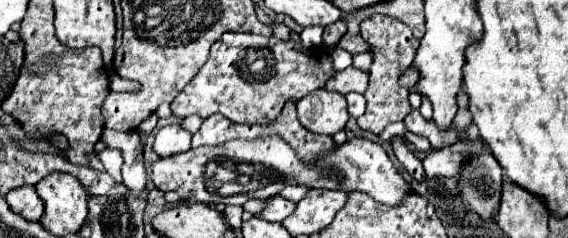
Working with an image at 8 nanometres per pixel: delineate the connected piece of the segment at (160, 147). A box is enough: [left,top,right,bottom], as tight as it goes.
[154,125,192,157]

